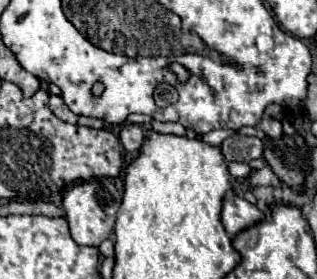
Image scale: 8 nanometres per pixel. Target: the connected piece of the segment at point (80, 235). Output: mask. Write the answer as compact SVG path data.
M90 179L84 183L74 185L72 189L66 191L62 205L66 211L66 219L70 223L70 233L72 239L78 245L88 245L88 247L98 247L104 239L112 237L114 231L114 219L120 209L122 193L114 187L112 179Z

